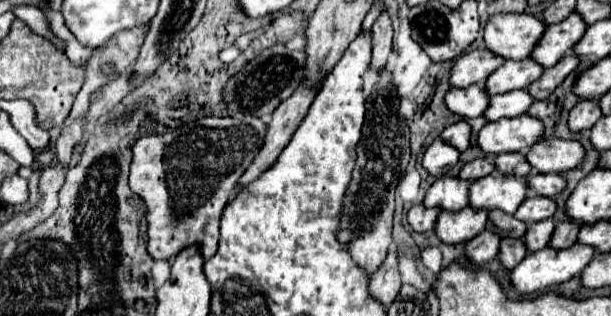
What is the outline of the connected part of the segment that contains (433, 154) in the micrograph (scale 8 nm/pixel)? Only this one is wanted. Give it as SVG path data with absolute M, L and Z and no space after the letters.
M437 138L423 154L423 168L439 178L439 170L451 168L457 164L461 152L455 146L449 146L447 142L443 142L441 138Z

